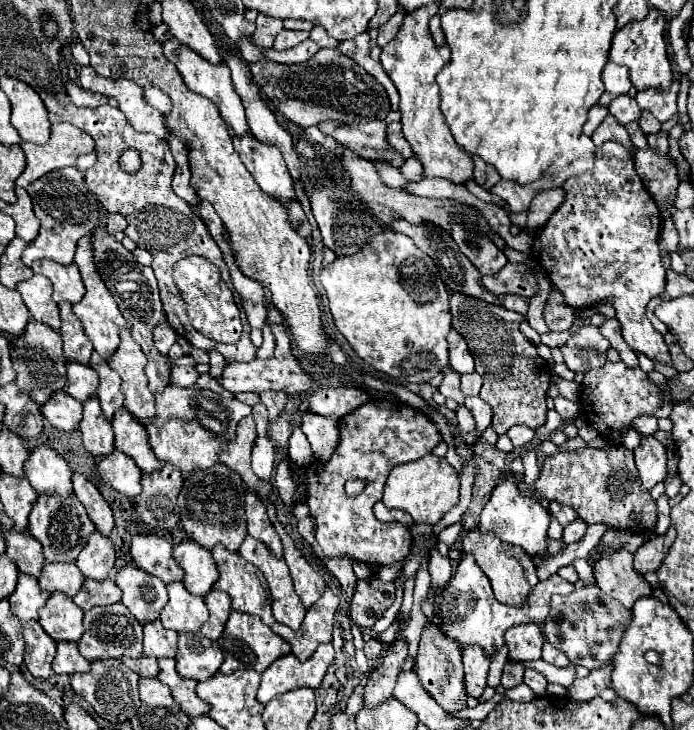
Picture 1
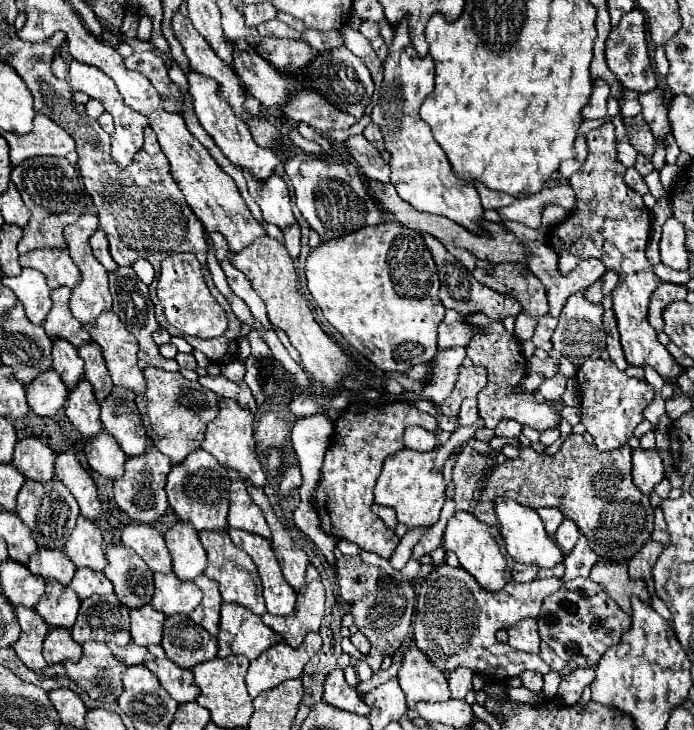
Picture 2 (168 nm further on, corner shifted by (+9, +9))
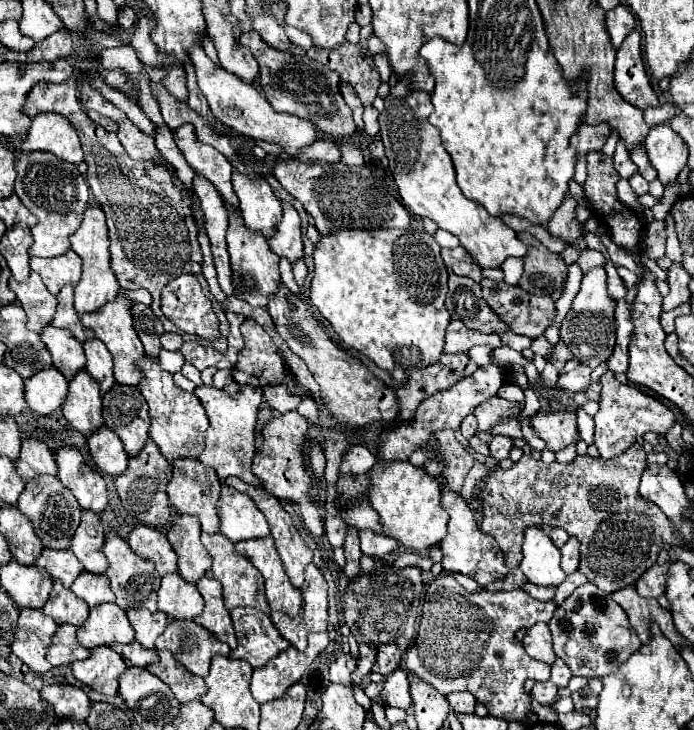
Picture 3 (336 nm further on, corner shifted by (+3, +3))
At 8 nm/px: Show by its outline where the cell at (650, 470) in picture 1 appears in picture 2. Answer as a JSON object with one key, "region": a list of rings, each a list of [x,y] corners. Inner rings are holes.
{"region":[[[634,449],[632,451],[632,479],[634,485],[650,495],[654,491],[654,485],[660,483],[664,479],[664,467],[662,467],[662,459],[658,455],[656,449]]]}

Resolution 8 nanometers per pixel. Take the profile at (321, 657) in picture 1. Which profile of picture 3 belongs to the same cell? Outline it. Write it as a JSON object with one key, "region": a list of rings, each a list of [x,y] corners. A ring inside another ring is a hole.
{"region":[[[310,633],[306,651],[288,647],[278,657],[270,659],[264,667],[254,669],[250,681],[250,691],[254,699],[258,703],[266,703],[270,699],[282,697],[290,685],[300,681],[302,673],[326,649],[328,641],[328,633]]]}

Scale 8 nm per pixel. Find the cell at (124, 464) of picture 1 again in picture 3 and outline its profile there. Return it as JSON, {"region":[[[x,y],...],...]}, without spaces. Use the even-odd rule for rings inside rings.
{"region":[[[102,425],[102,429],[94,431],[88,437],[88,447],[90,447],[90,453],[96,461],[96,465],[104,473],[118,477],[120,473],[126,471],[128,455],[124,451],[124,445],[118,439],[118,435],[114,435],[106,425]]]}

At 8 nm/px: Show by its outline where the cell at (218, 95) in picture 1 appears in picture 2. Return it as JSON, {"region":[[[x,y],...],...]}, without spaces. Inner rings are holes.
{"region":[[[190,69],[186,73],[186,79],[188,79],[188,93],[192,95],[194,99],[194,111],[196,111],[196,117],[200,121],[200,125],[210,133],[210,137],[214,139],[214,143],[222,149],[222,153],[236,165],[240,165],[242,169],[248,169],[256,179],[266,179],[274,169],[276,165],[280,165],[280,161],[284,159],[284,153],[282,149],[280,151],[274,151],[274,149],[262,149],[254,143],[252,139],[252,133],[248,131],[248,125],[232,111],[232,107],[228,107],[228,101],[224,101],[218,93],[220,93],[220,85],[212,79],[212,77],[206,77],[206,75],[200,75],[196,73],[194,69]]]}

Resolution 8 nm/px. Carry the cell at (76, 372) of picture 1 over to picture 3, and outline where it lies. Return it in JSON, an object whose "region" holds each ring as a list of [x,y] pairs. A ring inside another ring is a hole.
{"region":[[[48,325],[46,329],[42,329],[40,339],[42,339],[42,343],[46,345],[46,349],[52,355],[52,365],[66,379],[70,379],[76,371],[80,371],[84,367],[86,357],[84,357],[82,343],[76,341],[70,331]]]}

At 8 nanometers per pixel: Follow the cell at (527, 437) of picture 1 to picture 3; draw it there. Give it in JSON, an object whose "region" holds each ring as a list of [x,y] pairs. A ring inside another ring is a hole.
{"region":[[[494,437],[488,447],[490,447],[490,455],[500,461],[500,459],[508,457],[508,451],[512,449],[512,439],[510,437]]]}

